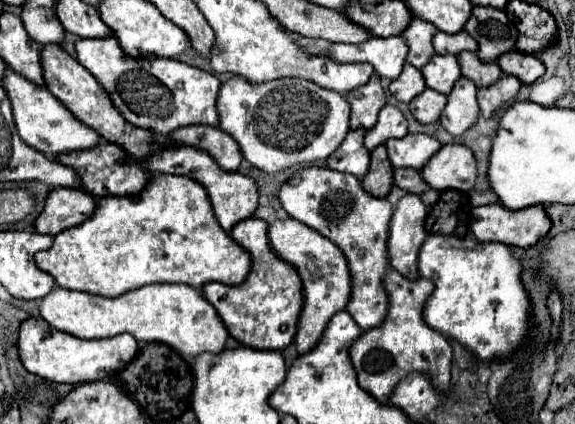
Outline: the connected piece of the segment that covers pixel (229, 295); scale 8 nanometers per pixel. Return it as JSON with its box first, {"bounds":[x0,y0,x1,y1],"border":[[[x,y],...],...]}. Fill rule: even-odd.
{"bounds":[202,216,302,350],"border":[[[254,216],[246,218],[232,228],[230,236],[250,254],[250,274],[236,286],[220,282],[206,284],[202,288],[202,296],[216,308],[218,316],[226,324],[226,330],[240,344],[258,350],[284,350],[296,334],[296,322],[302,310],[302,282],[296,270],[270,250],[268,224],[264,220]]]}

